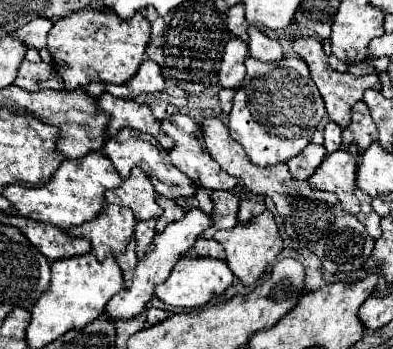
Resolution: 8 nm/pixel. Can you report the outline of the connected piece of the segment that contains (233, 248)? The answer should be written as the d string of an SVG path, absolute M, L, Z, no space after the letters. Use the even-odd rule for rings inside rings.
M270 211L260 213L254 221L242 225L238 223L234 229L228 231L218 231L214 239L224 247L226 251L226 263L230 265L232 273L244 283L244 285L254 285L262 273L276 261L278 253L284 249L282 237L278 239L278 227L274 221L274 215Z

